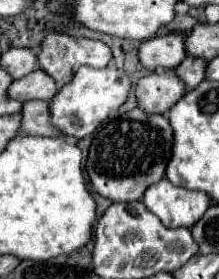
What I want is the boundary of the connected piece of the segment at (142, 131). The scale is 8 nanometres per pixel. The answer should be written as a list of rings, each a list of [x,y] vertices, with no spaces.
[[[135,108],[105,122],[95,134],[85,162],[93,190],[111,202],[141,200],[143,192],[163,178],[167,158],[171,158],[171,142],[171,126],[167,126],[167,116],[161,114],[145,114]]]

